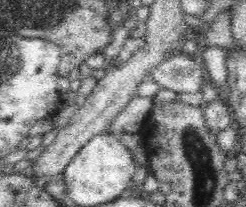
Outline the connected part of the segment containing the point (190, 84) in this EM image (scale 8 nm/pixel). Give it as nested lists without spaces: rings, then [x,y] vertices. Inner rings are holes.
[[[176,53],[155,66],[149,78],[163,89],[188,93],[200,92],[202,82],[207,81],[207,74],[198,57]]]

